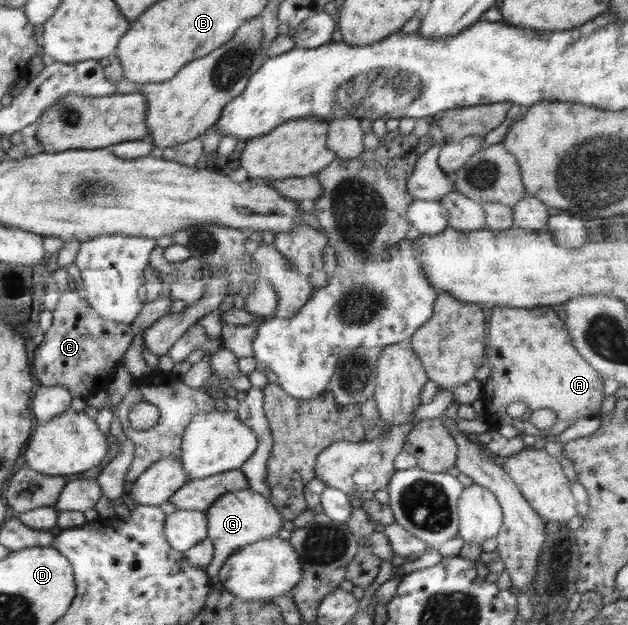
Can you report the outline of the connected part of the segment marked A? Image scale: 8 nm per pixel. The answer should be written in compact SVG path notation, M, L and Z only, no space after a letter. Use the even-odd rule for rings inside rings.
M509 305L492 306L493 313L487 325L487 342L484 357L489 362L491 375L482 381L480 400L484 405L484 420L497 430L503 424L517 428L519 436L547 435L550 439L555 438L565 429L573 425L581 417L595 417L599 414L601 403L605 399L603 383L605 378L596 372L587 360L577 351L572 344L571 336L565 329L565 325L556 309L552 306L536 306L535 308L514 308ZM514 401L527 403L528 415L538 409L552 409L557 416L557 421L548 431L537 429L528 415L511 418L506 413L507 406Z

